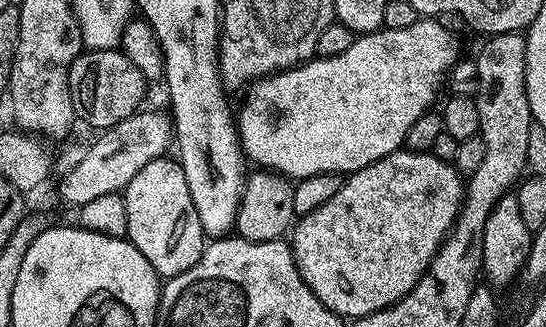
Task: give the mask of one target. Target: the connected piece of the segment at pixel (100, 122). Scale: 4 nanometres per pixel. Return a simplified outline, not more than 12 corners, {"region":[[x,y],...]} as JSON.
{"region":[[84,50],[69,89],[80,120],[106,129],[149,87],[122,50]]}

